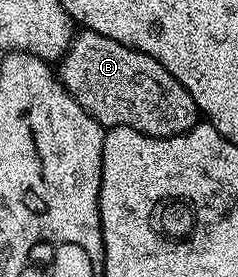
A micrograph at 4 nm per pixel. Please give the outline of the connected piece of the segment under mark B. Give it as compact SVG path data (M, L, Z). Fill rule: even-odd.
M81 28L73 36L72 45L58 62L58 76L66 92L105 127L125 125L151 137L176 137L202 121L190 91L158 59L89 29Z

